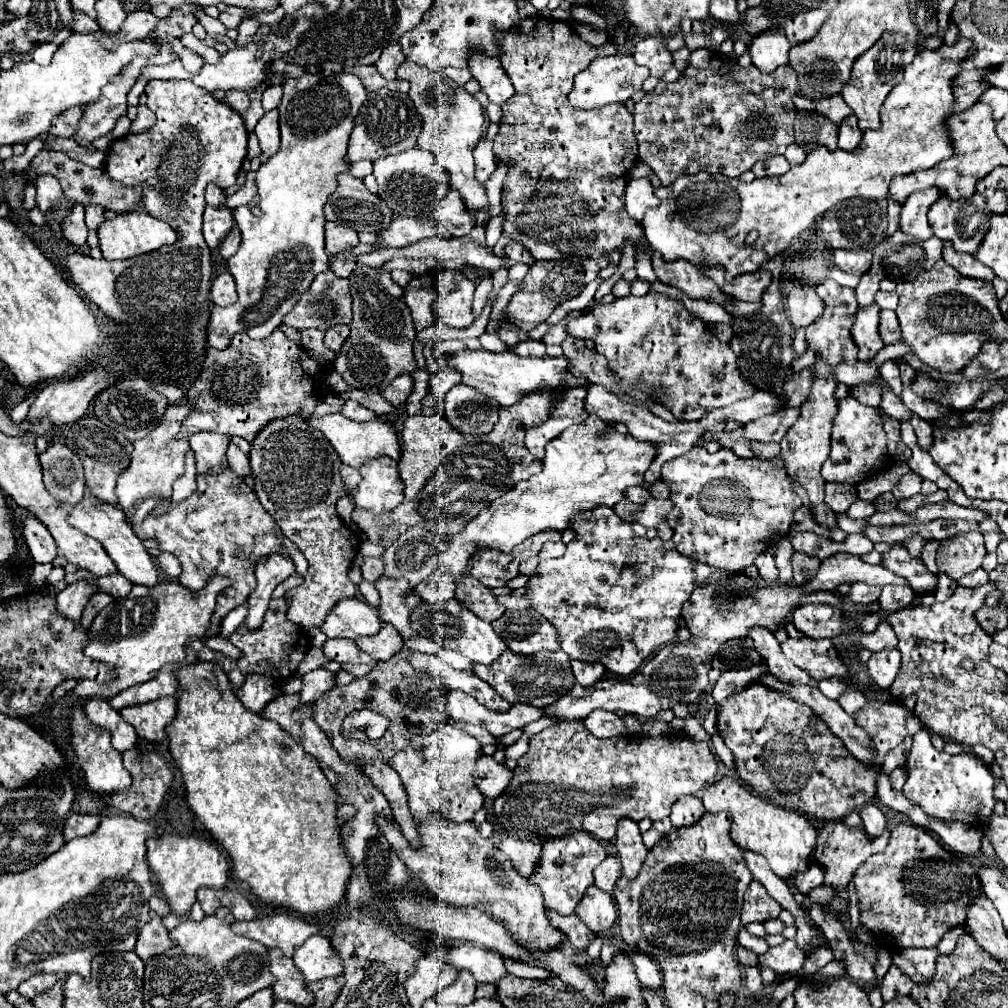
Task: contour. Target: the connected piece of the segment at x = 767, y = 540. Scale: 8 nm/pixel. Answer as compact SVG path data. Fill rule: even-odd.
M694 447L682 457L664 463L662 481L670 485L670 499L674 501L674 509L668 513L668 525L674 529L674 543L680 551L684 551L684 555L692 555L692 559L700 563L726 571L742 571L750 567L760 553L784 539L794 523L792 515L796 511L786 509L786 505L800 505L800 499L790 489L782 461L768 463L758 459L742 459L730 449L708 453L704 447Z

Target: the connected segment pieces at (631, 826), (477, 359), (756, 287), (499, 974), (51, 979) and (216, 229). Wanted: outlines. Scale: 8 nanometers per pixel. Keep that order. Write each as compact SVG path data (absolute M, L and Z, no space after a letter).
M624 817L618 821L618 833L616 833L616 849L622 859L622 875L628 879L634 879L646 859L648 849L642 843L642 835L638 829L638 823Z
M468 349L460 351L448 357L448 363L456 367L462 373L462 383L476 387L480 393L488 395L490 399L496 399L502 407L512 407L516 405L524 395L540 391L540 389L550 389L556 391L562 387L564 375L568 371L568 359L562 357L520 357L516 353L492 353L484 349Z
M700 263L700 273L706 275L708 279L712 279L726 295L738 297L742 301L760 301L760 295L764 293L764 289L768 287L771 280L768 271L758 270L746 273L742 277L736 277L736 280L730 283L730 281L725 281L722 267L716 269L716 265L708 267L706 263Z
M470 943L450 949L450 963L460 971L470 971L476 981L482 983L498 983L506 975L504 959L500 953Z
M36 973L34 977L30 977L28 981L22 981L18 991L20 995L24 995L26 999L34 999L36 995L42 995L44 991L48 991L54 983L56 983L56 975L52 973Z
M208 205L204 211L204 239L208 247L218 247L222 237L226 237L226 231L232 229L232 225L234 225L234 219L232 219L230 207Z

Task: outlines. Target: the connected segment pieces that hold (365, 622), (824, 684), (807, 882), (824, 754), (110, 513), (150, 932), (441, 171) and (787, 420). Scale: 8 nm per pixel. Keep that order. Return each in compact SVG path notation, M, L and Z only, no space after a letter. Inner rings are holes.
M342 599L326 615L320 631L326 637L346 637L354 639L360 635L376 635L380 631L378 609L356 599Z
M839 678L825 679L818 682L820 691L826 697L830 697L830 699L838 699L838 697L840 697L842 693L846 693L846 690L850 687L855 687L853 682L845 684L843 679L840 680Z
M810 865L806 873L800 873L794 877L794 885L802 895L806 895L810 889L820 887L822 879L824 879L824 869L820 865Z
M766 685L748 687L748 691L742 691L718 705L718 735L734 755L738 777L770 803L812 815L818 821L836 821L846 817L850 811L860 811L876 793L876 787L872 787L872 771L868 771L868 767L860 767L860 763L848 755L844 743L832 735L826 723L820 717L814 717L812 711L794 701L790 701L788 709L794 717L784 717L784 693L768 689Z
M86 493L82 497L82 501L78 501L70 515L68 515L68 523L76 529L80 529L82 533L94 537L96 541L100 541L104 545L104 549L108 551L110 559L116 563L118 573L122 573L130 583L134 585L146 585L152 587L156 583L160 583L160 573L158 567L154 565L154 559L148 555L148 551L142 547L142 541L132 533L132 529L128 527L126 519L124 519L124 511L102 503L100 499L96 499L92 493Z
M150 911L150 923L144 925L144 929L140 931L140 939L136 943L136 955L142 961L148 961L152 955L160 955L168 949L174 947L172 939L168 937L166 927L162 925L160 915L156 915L154 911Z
M420 147L388 155L374 161L374 177L378 181L378 197L394 211L394 215L424 217L432 215L436 203L450 189L450 173L436 161L436 157Z
M788 407L788 409L780 411L780 413L772 413L772 415L754 419L754 421L746 423L744 439L780 443L782 437L786 435L786 431L792 427L792 423L796 423L798 415L800 415L798 407Z

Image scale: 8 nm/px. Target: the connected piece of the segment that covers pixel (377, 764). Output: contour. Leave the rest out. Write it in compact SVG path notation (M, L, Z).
M374 761L374 763L366 763L364 773L368 773L368 777L372 779L372 783L384 793L384 797L388 799L390 807L392 807L392 815L396 819L396 823L400 825L400 829L404 831L406 837L418 837L416 833L416 823L412 819L412 813L406 805L406 791L402 787L400 775L382 761Z

